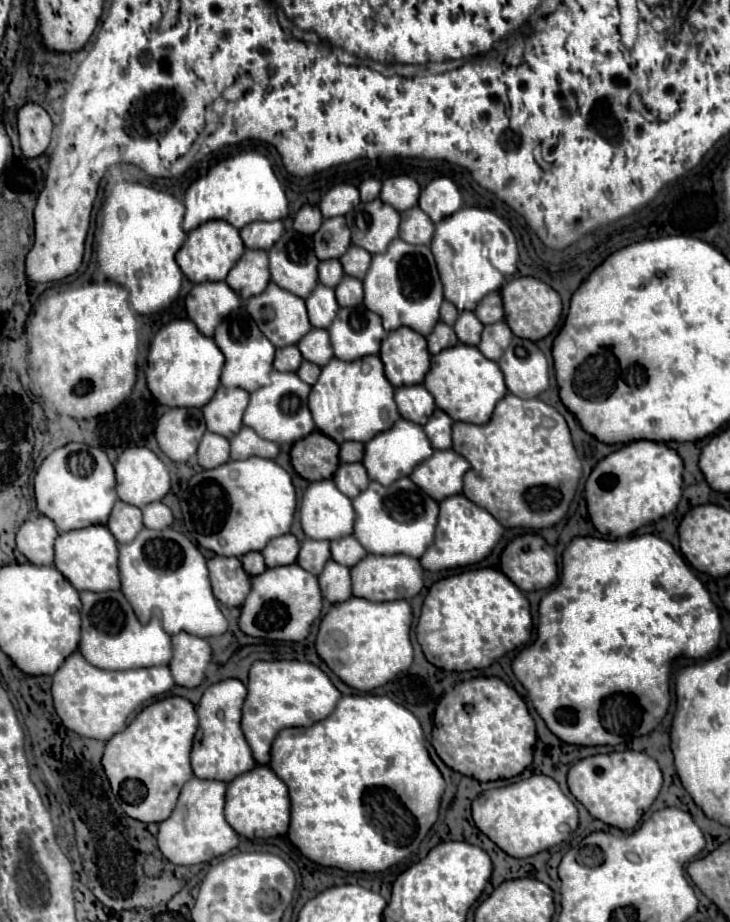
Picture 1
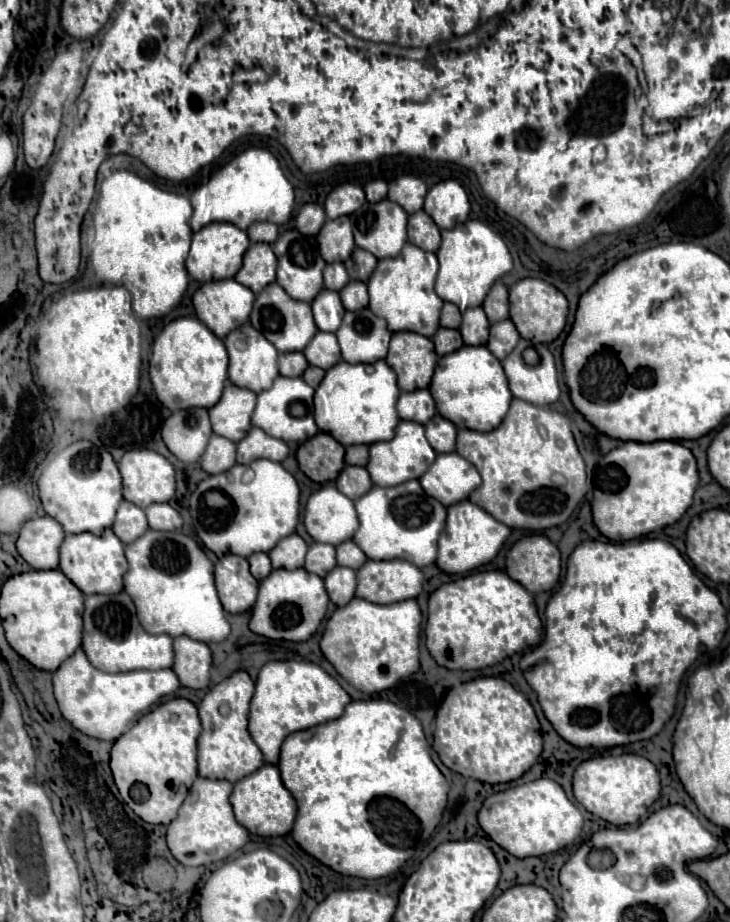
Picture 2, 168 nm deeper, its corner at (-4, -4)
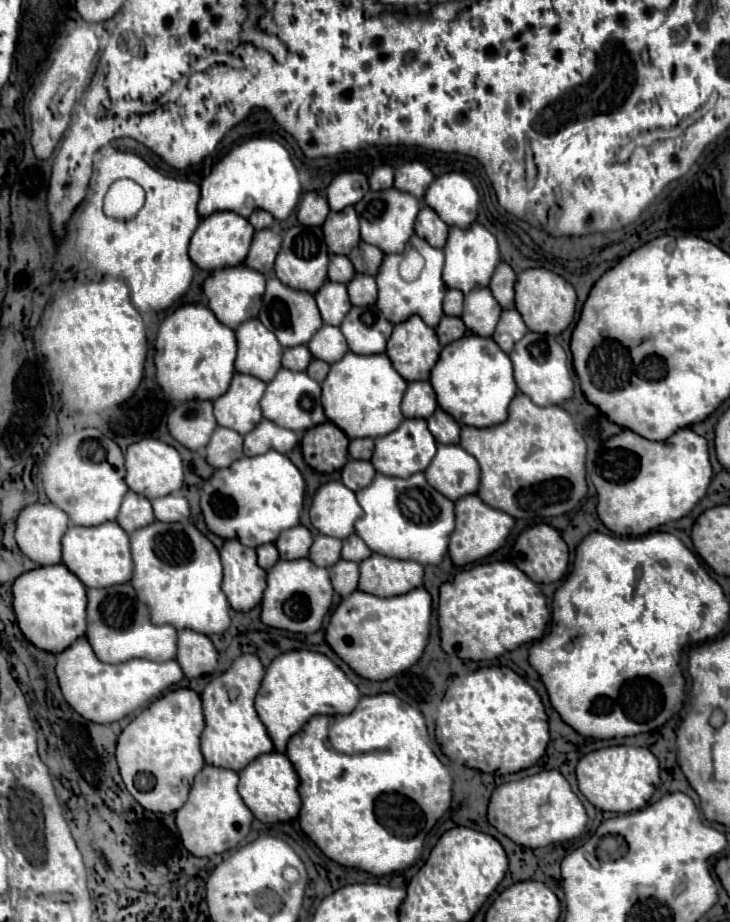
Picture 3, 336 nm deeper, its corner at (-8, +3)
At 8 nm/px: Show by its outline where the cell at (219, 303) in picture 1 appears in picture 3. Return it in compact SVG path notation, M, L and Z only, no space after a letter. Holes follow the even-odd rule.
M238 265L210 273L202 285L202 291L208 297L208 307L218 317L218 321L230 325L230 329L236 329L240 323L258 315L258 309L262 305L264 285L266 285L266 277L262 273L248 269L246 265Z

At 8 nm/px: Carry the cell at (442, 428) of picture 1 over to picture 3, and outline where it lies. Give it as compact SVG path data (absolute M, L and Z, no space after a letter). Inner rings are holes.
M436 409L428 419L428 429L438 443L460 443L460 425L442 409Z

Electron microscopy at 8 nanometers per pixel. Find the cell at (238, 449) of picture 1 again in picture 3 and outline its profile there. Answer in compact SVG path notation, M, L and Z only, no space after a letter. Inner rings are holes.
M262 419L254 431L244 435L244 455L266 453L266 449L278 449L278 453L290 453L298 445L298 435L268 419Z

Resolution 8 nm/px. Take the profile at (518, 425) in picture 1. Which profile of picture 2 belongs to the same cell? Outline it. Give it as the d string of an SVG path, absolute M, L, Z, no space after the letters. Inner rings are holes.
M514 398L506 418L496 430L484 434L474 430L458 430L456 452L462 458L470 460L482 476L482 484L470 494L470 502L478 504L482 510L490 512L490 516L494 516L498 522L510 528L546 530L558 526L568 520L568 516L574 512L574 508L586 494L584 460L574 442L570 420L564 414L550 408L540 408Z

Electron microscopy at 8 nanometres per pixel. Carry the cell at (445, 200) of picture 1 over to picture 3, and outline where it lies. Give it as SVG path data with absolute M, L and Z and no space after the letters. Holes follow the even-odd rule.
M444 173L424 195L424 203L432 207L446 225L470 227L478 215L478 193L472 181L462 173Z

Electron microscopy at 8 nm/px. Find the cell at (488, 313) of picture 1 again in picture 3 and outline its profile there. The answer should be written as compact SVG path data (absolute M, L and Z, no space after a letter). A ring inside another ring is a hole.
M502 261L490 281L490 291L494 293L494 299L502 305L502 309L514 305L514 281L516 281L514 271L510 269L508 263Z

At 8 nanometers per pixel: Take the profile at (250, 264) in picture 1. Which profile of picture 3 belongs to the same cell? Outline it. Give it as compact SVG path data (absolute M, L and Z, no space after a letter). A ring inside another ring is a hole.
M272 229L256 231L246 257L246 267L258 269L260 273L270 273L274 269L274 259L280 251L280 243L282 243L280 235L274 233Z

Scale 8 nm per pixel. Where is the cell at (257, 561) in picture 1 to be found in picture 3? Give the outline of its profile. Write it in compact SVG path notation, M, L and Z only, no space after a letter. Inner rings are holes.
M272 543L260 545L256 549L256 553L258 553L258 565L262 565L262 569L266 569L266 571L278 561L278 551L276 551L276 547Z

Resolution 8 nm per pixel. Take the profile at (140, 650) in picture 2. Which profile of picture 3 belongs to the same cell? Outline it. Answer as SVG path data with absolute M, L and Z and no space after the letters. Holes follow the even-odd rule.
M130 583L114 585L106 589L88 589L88 631L86 639L90 641L96 657L104 663L124 663L134 657L150 659L150 661L170 661L176 653L176 629L172 625L152 625L148 609L142 601L138 601Z

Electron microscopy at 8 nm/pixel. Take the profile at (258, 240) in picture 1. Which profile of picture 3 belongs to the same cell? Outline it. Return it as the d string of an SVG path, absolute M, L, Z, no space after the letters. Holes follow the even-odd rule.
M258 209L258 211L254 211L254 213L248 217L248 221L250 221L250 225L254 225L254 229L256 229L256 231L262 231L262 229L272 227L274 217L270 217L270 213L266 213L266 211Z

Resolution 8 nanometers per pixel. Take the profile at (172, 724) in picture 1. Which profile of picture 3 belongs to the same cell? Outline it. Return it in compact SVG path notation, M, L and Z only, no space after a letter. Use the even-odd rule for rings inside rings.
M174 689L146 707L118 737L116 759L130 795L148 811L178 811L192 787L196 773L204 767L200 733L204 729L202 701L192 689Z

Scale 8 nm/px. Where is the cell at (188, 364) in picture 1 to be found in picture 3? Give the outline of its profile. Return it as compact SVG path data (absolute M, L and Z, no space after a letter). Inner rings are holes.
M185 304L168 315L156 337L156 381L170 399L218 399L230 385L234 375L236 337L222 325L214 313L202 304Z

